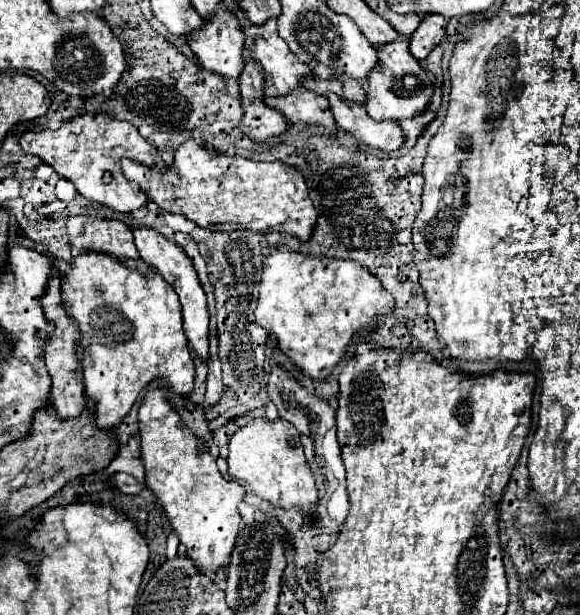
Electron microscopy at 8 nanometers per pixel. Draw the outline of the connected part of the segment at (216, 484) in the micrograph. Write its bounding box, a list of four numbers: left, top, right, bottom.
[138,388,244,572]

